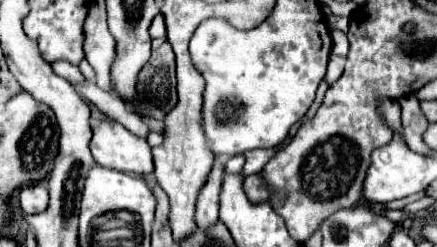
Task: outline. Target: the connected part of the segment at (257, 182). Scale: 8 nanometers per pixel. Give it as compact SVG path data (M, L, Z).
M260 173L250 175L244 179L243 189L252 203L258 204L268 201L271 192L267 189Z

